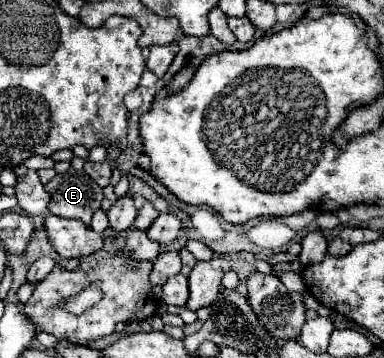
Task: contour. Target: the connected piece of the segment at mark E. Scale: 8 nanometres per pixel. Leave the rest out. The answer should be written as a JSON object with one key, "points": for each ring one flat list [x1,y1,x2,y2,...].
{"points":[[69,168,63,174,57,174,45,190,51,196,49,212,61,218,77,218,91,226,91,216,101,208,103,190,83,172]]}

